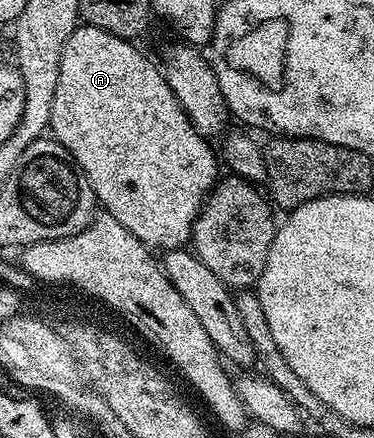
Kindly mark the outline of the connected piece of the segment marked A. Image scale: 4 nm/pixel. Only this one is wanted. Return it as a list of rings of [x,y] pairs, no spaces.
[[[81,24],[66,41],[65,49],[62,51],[60,74],[57,79],[57,90],[54,91],[54,107],[52,108],[52,124],[50,126],[51,136],[59,145],[66,147],[70,151],[73,161],[79,169],[83,169],[90,187],[94,191],[97,202],[102,206],[103,212],[114,215],[126,231],[133,233],[144,245],[153,250],[167,251],[178,249],[189,244],[192,236],[192,224],[196,221],[196,216],[200,214],[204,207],[204,200],[212,192],[213,185],[218,180],[216,165],[218,169],[218,153],[210,146],[209,138],[203,137],[190,123],[186,111],[178,103],[174,91],[170,91],[168,80],[164,78],[161,66],[156,65],[144,53],[139,53],[131,40],[124,40],[118,35],[111,34],[110,31],[100,30],[90,24]]]

